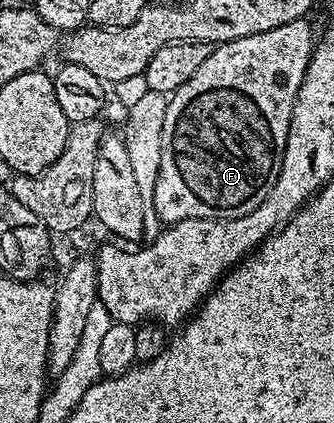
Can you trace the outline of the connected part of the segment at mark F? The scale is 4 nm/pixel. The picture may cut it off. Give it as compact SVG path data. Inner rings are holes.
M304 18L285 22L285 26L273 26L273 30L261 34L214 45L197 74L185 86L170 93L161 130L160 173L153 193L153 206L164 225L185 218L241 218L269 198L269 190L273 190L277 174L281 174L281 158L285 154L297 90L301 90L311 51L317 43L309 21Z

